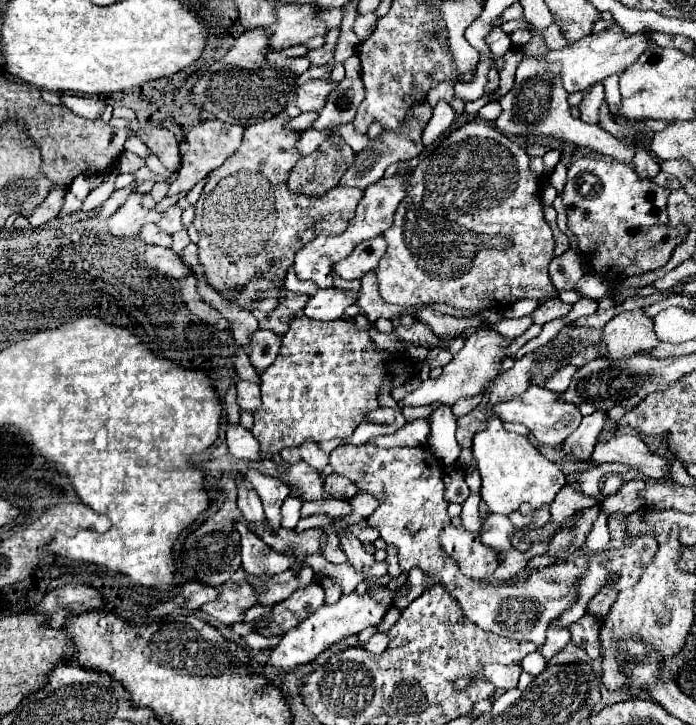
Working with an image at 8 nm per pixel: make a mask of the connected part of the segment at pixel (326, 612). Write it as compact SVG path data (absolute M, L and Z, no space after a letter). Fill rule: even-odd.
M381 587L377 593L371 595L365 593L363 597L359 597L351 593L351 595L343 595L335 605L323 605L313 615L309 615L297 629L283 635L283 639L277 643L277 647L273 647L273 653L269 655L269 665L277 673L291 673L297 667L315 661L323 651L333 647L335 643L351 635L357 635L367 627L375 627L385 617L385 611L391 607L395 595L397 595L395 591Z

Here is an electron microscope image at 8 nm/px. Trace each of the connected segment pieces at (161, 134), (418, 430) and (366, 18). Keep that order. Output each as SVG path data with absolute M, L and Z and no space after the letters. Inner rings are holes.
M147 121L145 125L139 125L135 135L159 157L163 167L169 173L177 173L181 167L181 157L179 157L179 141L171 131L161 129L161 125Z
M415 419L405 423L397 433L387 437L375 437L371 443L381 447L419 447L427 443L427 437L429 437L427 419Z
M369 13L369 15L359 15L357 19L355 19L355 33L357 33L357 37L361 39L361 41L365 41L365 37L373 31L373 27L375 27L375 23L377 23L377 15L375 13Z

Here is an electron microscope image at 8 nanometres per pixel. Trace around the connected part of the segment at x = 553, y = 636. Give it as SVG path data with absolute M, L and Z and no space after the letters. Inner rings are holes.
M547 629L547 643L543 645L541 653L545 655L545 659L555 657L559 651L565 649L569 639L571 639L571 635L567 633L567 629Z

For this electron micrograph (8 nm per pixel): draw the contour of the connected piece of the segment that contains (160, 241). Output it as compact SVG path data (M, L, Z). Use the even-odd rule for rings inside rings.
M145 225L139 233L139 237L149 243L149 245L161 245L161 247L171 247L171 235L161 231L157 225Z

